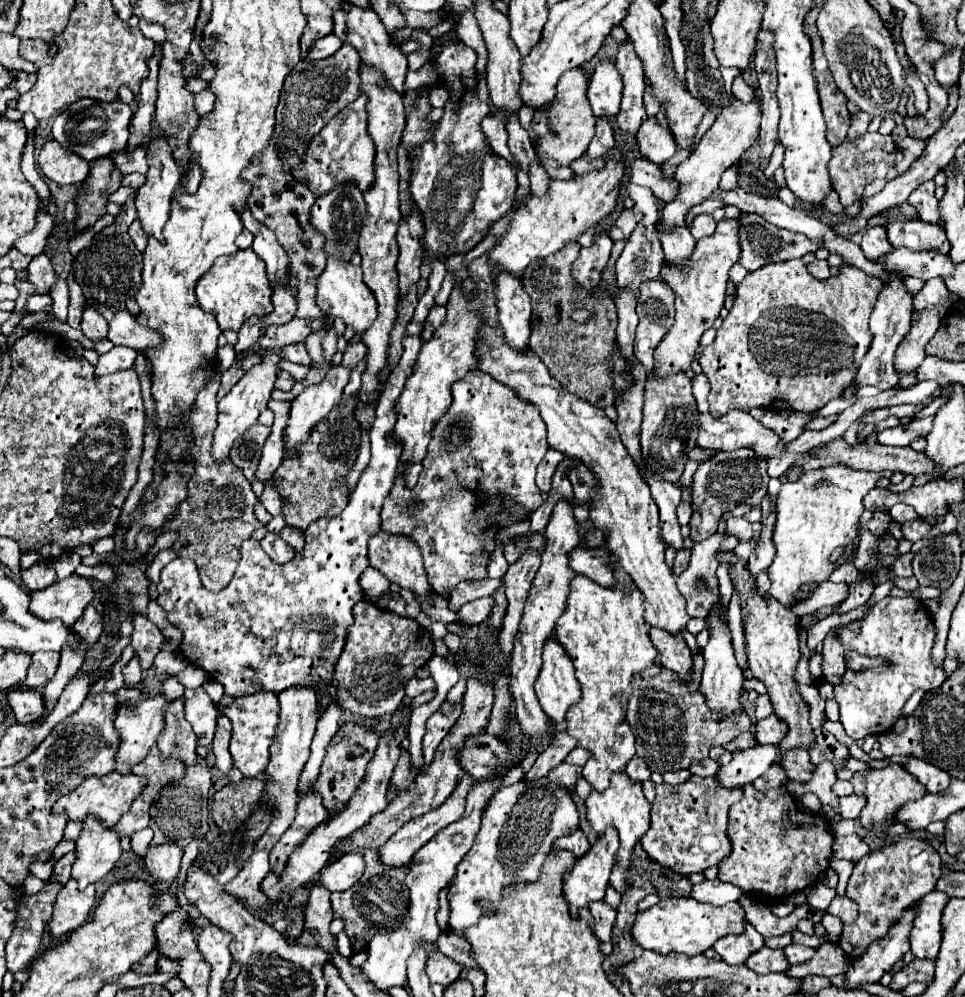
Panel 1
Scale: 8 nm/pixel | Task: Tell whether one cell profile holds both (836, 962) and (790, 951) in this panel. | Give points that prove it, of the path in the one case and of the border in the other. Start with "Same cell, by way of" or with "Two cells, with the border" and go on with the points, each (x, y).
Two cells, with the border (791, 966), (799, 965), (800, 963), (804, 963), (804, 961), (811, 959), (814, 956), (815, 948)

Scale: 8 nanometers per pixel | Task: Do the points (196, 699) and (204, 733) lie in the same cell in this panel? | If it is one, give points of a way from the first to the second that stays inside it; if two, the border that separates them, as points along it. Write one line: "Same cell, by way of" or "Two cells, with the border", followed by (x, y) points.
Same cell, by way of (193, 716)

